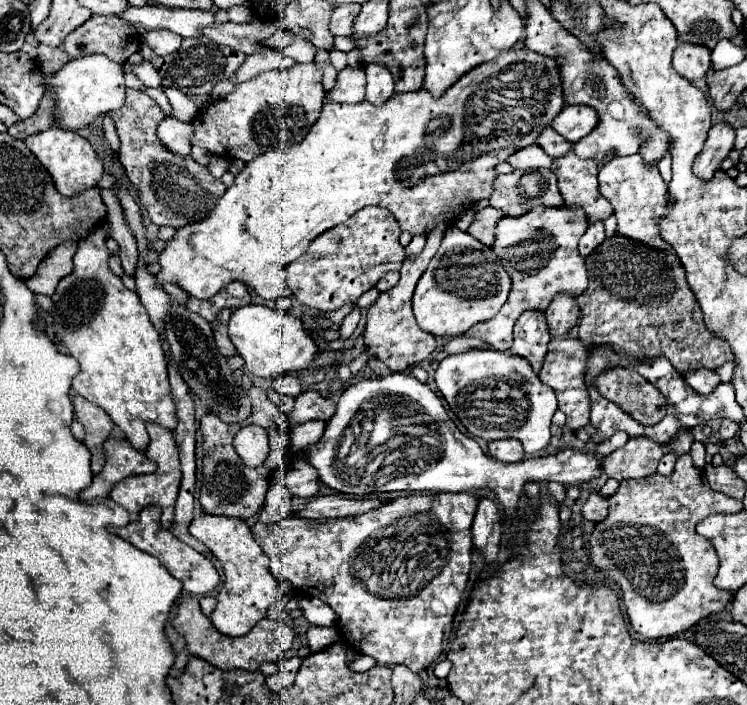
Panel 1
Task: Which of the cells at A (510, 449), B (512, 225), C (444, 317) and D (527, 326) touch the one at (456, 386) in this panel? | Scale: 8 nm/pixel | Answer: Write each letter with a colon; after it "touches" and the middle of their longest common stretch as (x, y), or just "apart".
A: touches (507, 438)
B: touches (499, 349)
C: apart
D: touches (523, 359)

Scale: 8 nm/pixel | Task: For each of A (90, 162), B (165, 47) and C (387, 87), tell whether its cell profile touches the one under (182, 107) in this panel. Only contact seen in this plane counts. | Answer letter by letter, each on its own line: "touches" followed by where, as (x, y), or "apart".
A: apart
B: apart
C: apart

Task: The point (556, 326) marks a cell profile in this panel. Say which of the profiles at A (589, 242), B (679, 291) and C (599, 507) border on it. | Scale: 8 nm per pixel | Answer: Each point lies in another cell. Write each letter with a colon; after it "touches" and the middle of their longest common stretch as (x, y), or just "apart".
A: apart
B: touches (578, 309)
C: apart

